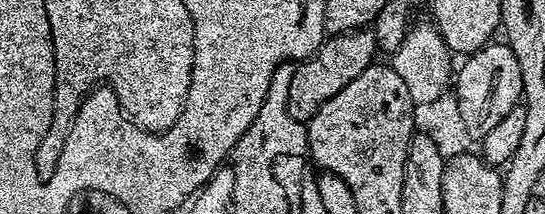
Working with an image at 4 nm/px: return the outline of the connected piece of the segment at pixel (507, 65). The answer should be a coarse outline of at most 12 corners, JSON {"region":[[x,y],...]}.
{"region":[[506,42],[462,60],[461,118],[481,137],[520,106],[521,65]]}

